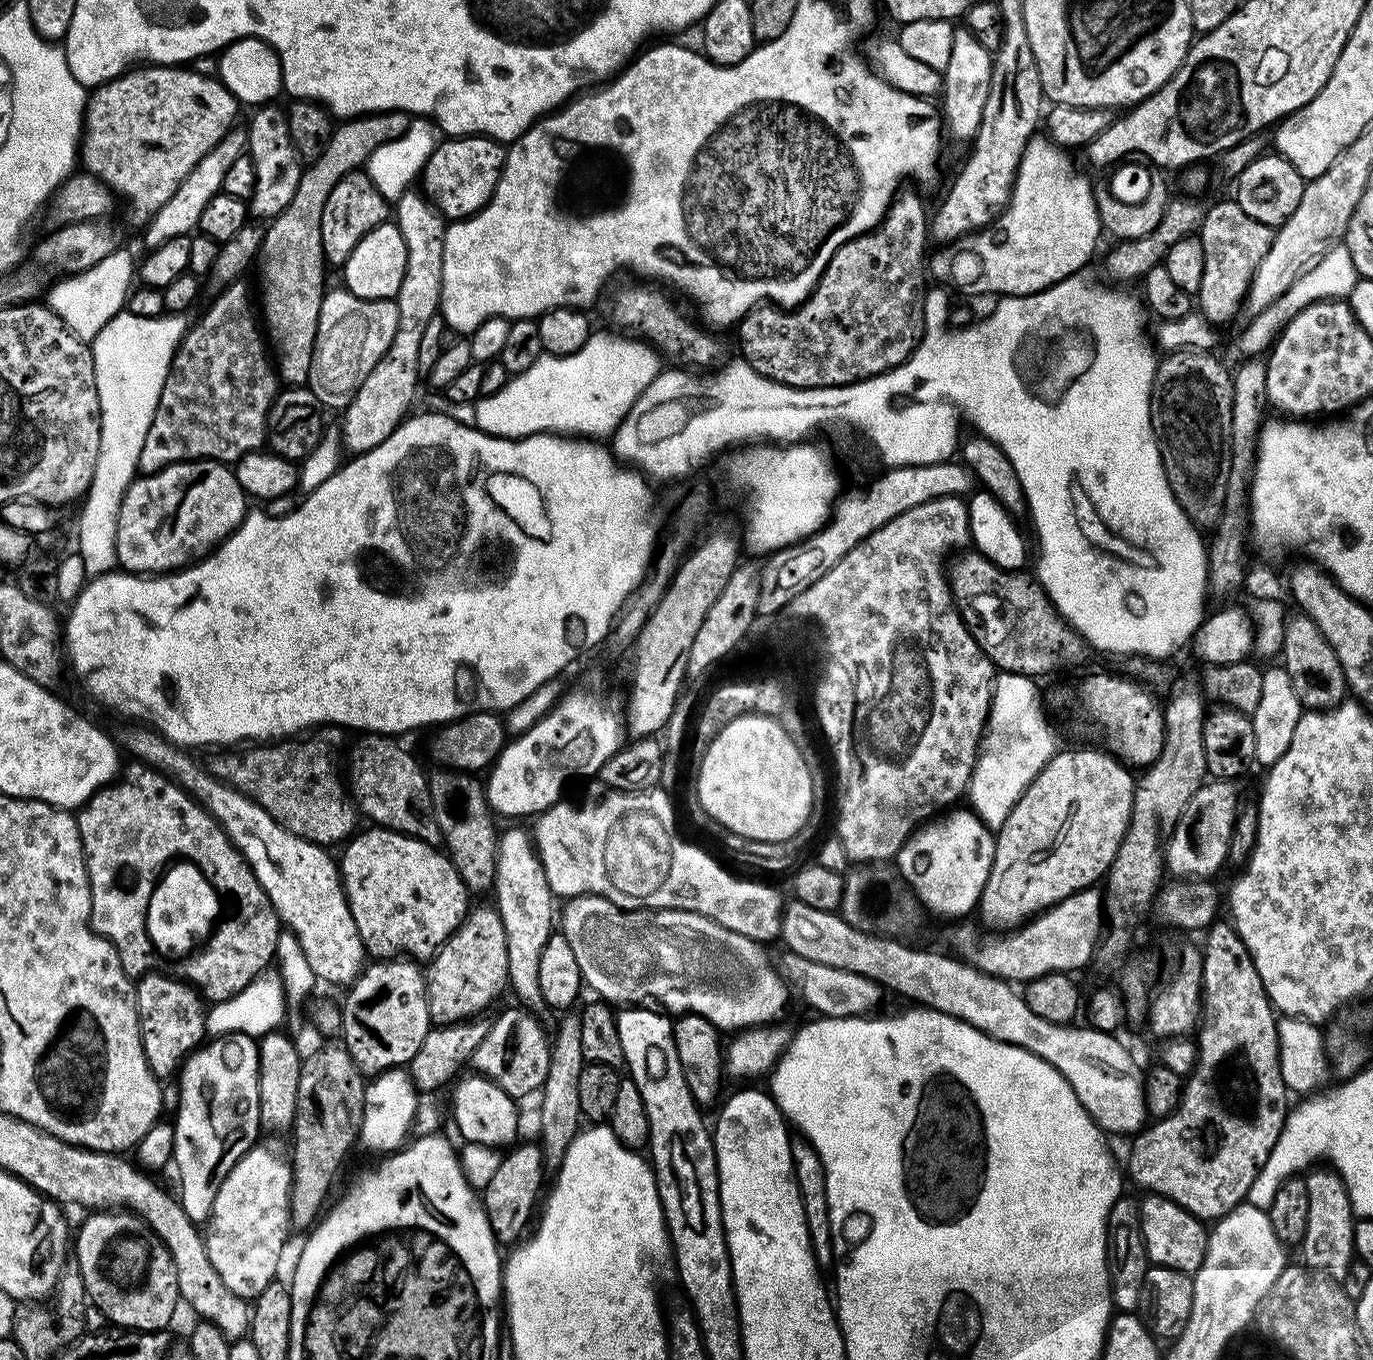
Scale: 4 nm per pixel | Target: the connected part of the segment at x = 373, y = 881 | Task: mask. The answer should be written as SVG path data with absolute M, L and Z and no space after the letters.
M372 826L372 829L359 832L345 845L346 850L339 861L339 871L341 873L341 883L344 887L345 893L347 895L347 900L350 904L352 910L353 918L357 924L357 929L360 932L362 940L364 942L364 947L367 949L367 955L369 957L381 960L387 959L390 955L393 955L396 950L408 950L409 955L420 962L431 961L436 953L443 947L445 941L452 936L452 933L459 928L464 917L468 914L470 910L470 903L468 904L468 897L470 897L470 891L467 888L465 882L463 881L457 865L453 862L449 855L446 855L443 851L440 851L437 847L426 843L424 840L420 840L407 832L402 830L397 830L394 827L382 828L379 826Z

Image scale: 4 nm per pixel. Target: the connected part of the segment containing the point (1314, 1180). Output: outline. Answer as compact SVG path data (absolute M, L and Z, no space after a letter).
M1325 1169L1309 1171L1304 1180L1308 1198L1307 1226L1304 1229L1300 1250L1307 1267L1326 1271L1333 1279L1342 1280L1356 1254L1354 1249L1356 1216L1352 1211L1352 1203L1349 1202L1344 1180L1333 1169Z

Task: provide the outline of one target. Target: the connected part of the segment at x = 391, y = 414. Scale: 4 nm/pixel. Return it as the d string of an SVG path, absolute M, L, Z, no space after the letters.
M420 190L403 192L394 204L394 222L406 238L406 274L402 286L394 297L398 306L398 330L390 350L370 372L370 378L362 382L358 391L347 401L344 421L340 424L339 439L349 448L349 453L368 452L378 446L409 415L408 407L416 396L416 383L420 380L422 367L419 364L419 346L422 334L429 325L430 318L440 311L442 294L442 254L444 253L445 217L441 216L431 200Z

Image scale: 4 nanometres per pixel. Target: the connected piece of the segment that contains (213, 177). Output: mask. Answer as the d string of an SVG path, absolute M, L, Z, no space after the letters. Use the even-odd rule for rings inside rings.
M239 128L231 129L212 147L206 155L195 164L193 170L178 186L170 201L160 205L159 210L147 221L148 229L144 232L144 240L149 249L157 248L171 236L188 236L199 225L202 207L210 202L210 198L223 189L225 174L231 163L244 154L247 147L247 133ZM192 228L192 230L191 230Z

